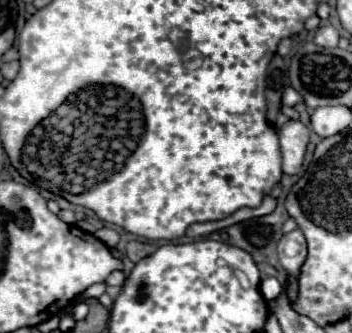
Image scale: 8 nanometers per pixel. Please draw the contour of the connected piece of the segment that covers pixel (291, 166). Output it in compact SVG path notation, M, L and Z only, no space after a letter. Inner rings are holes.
M288 121L280 129L280 153L282 153L282 171L296 175L302 167L302 159L308 145L308 127L302 121Z

